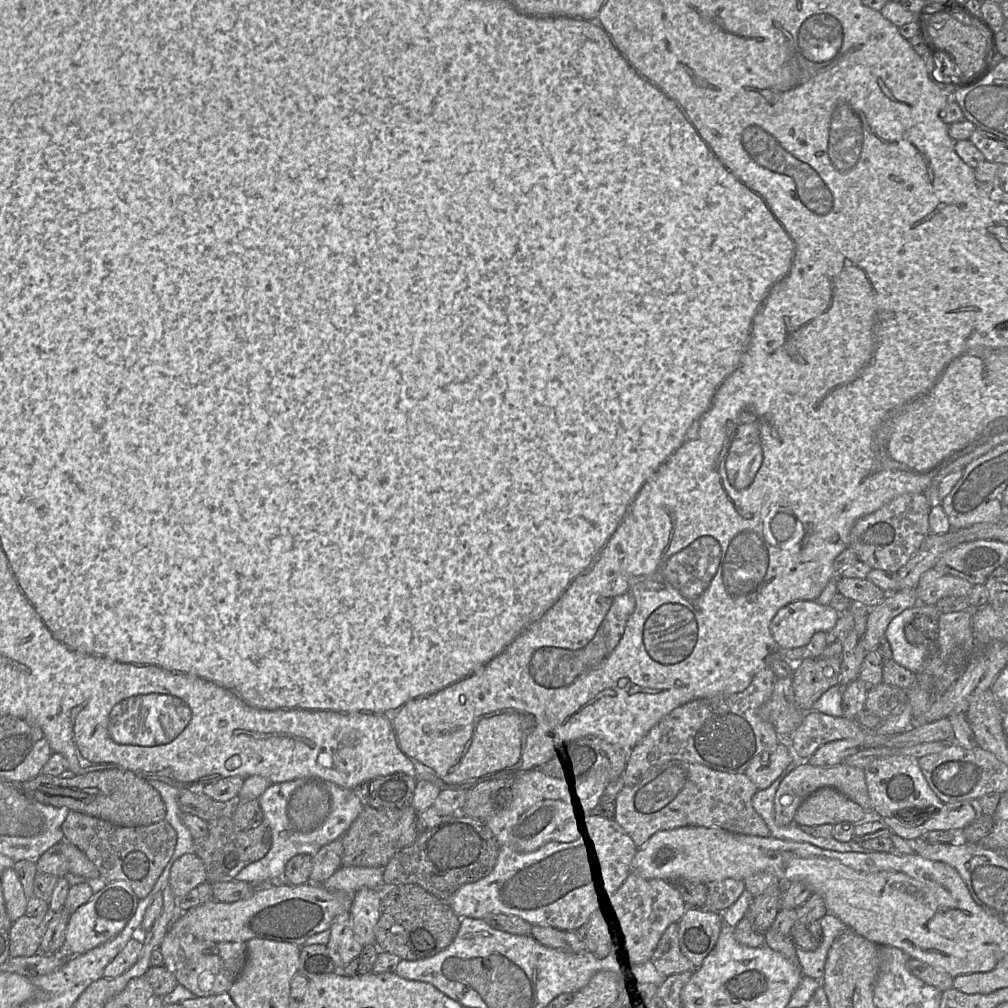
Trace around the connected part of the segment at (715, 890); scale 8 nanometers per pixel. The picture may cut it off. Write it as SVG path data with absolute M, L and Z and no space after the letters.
M727 878L706 883L708 888L708 902L706 909L723 913L732 906L746 890L744 880Z

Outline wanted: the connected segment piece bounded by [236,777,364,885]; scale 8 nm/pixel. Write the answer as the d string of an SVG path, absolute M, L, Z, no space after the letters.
M318 777L270 784L260 796L259 804L271 829L272 845L262 859L243 868L236 878L253 885L283 880L286 864L293 856L308 854L314 857L324 845L340 839L364 810L354 790Z

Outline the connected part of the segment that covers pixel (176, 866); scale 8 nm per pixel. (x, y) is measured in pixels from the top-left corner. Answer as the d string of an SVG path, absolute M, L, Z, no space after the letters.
M194 853L183 854L175 860L170 872L170 885L175 897L175 904L178 908L178 916L181 914L179 908L180 899L186 896L192 889L208 882L207 872L203 861Z

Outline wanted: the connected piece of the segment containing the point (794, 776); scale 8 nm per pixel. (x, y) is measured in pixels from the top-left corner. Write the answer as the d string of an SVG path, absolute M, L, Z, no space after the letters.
M803 763L789 772L781 781L774 799L775 820L780 826L787 826L794 821L797 809L802 802L813 792L820 788L833 788L841 794L860 805L865 811L872 810L870 797L868 795L864 769L849 766L844 763L819 767L810 763Z

